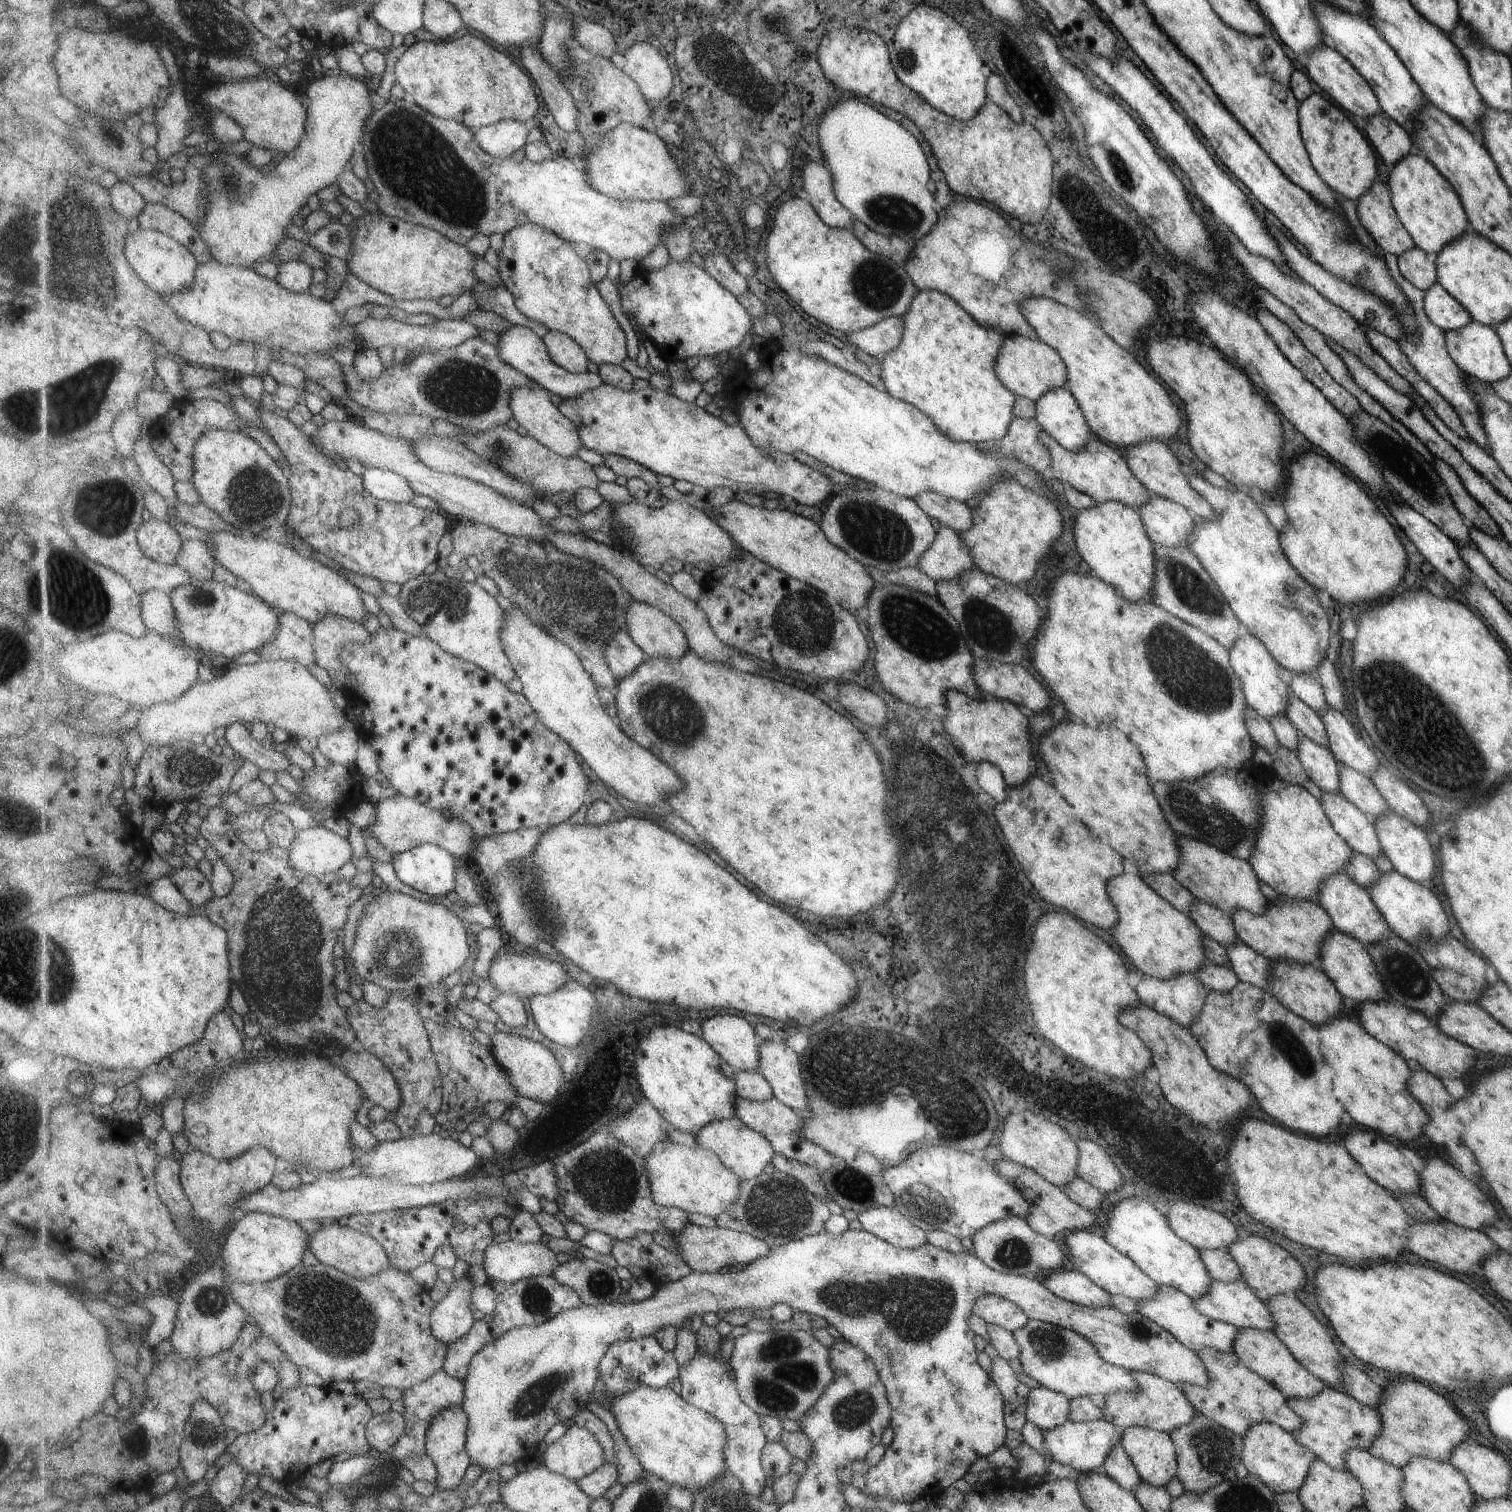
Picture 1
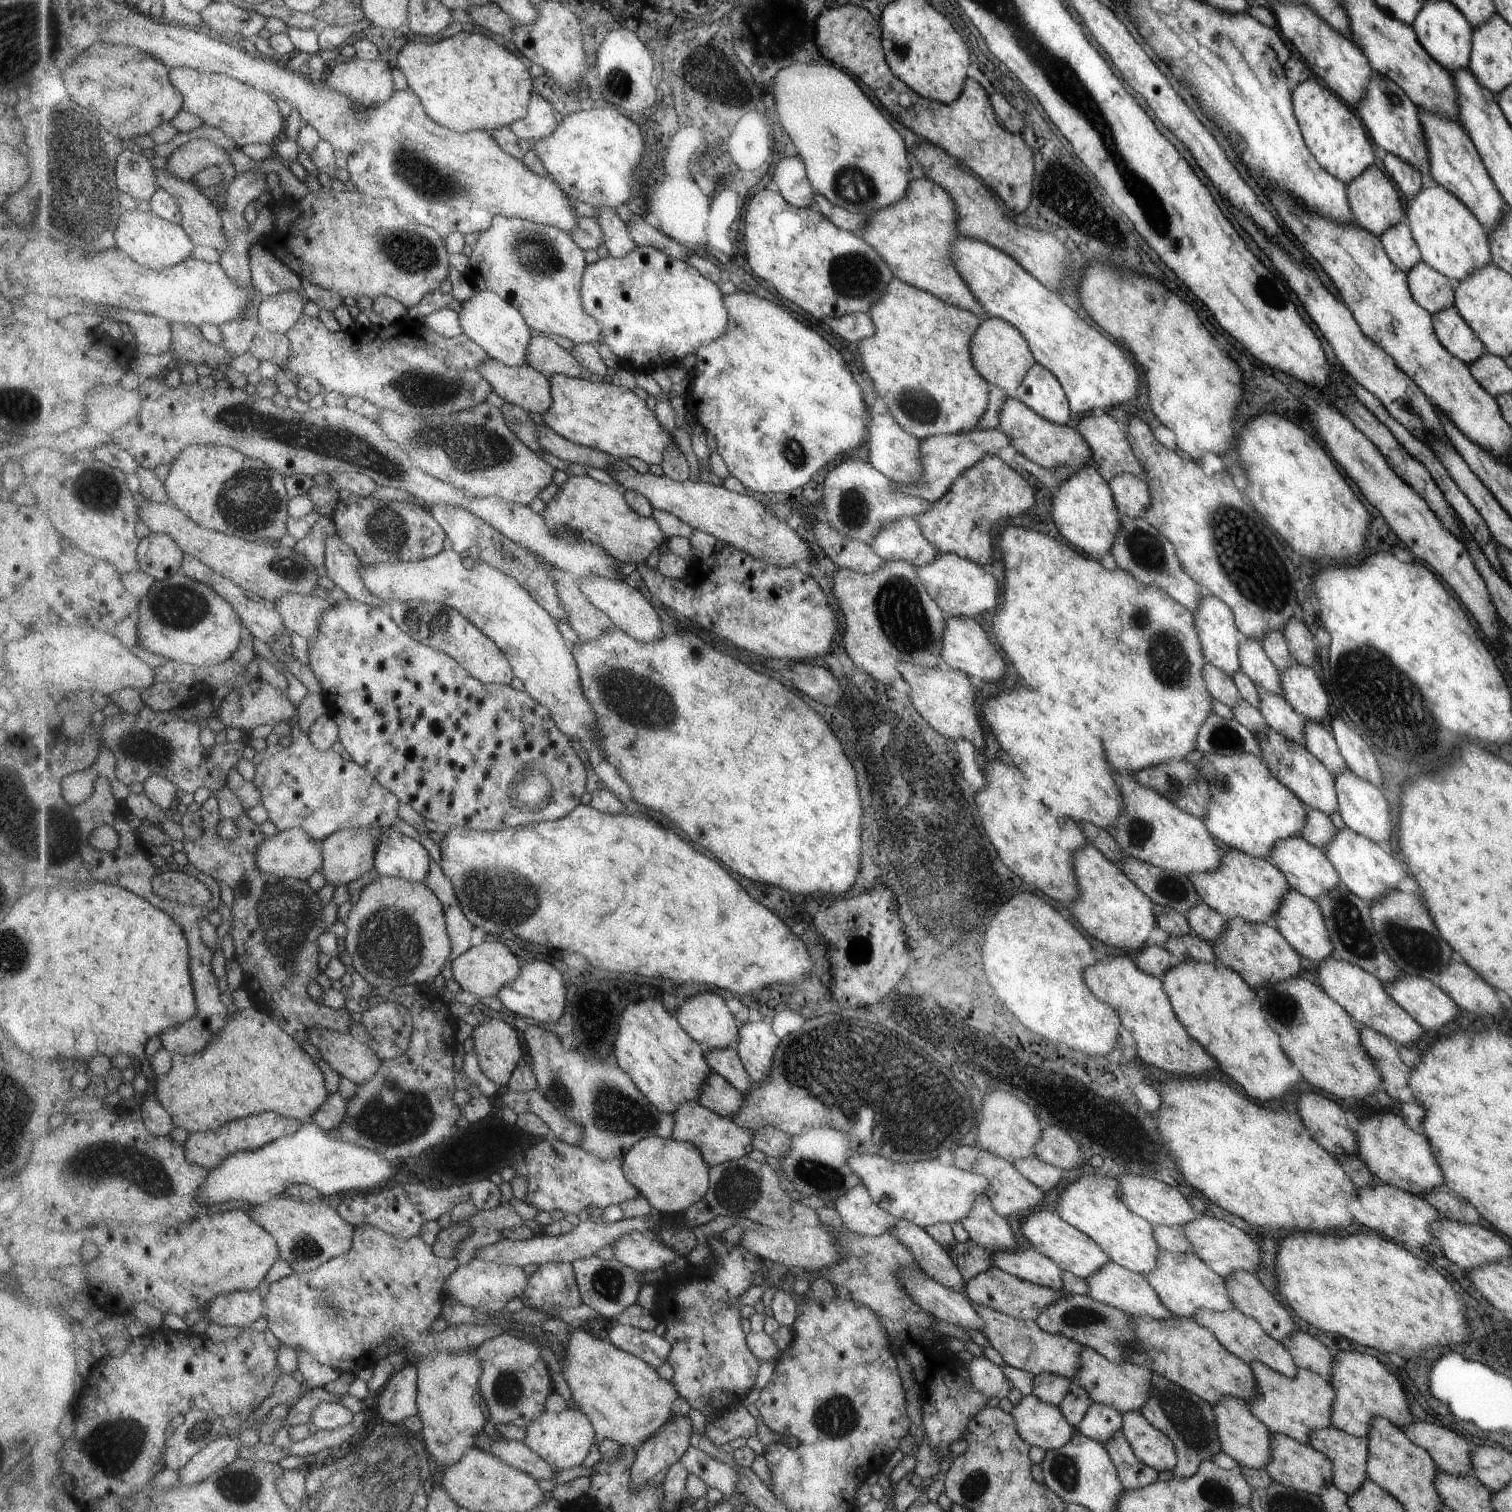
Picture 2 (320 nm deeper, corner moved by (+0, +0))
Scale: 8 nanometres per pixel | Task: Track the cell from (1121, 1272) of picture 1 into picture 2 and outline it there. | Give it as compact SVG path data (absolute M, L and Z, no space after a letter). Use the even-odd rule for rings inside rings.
M1038 1210L1027 1215L1020 1222L1021 1234L1031 1242L1033 1250L1052 1260L1061 1271L1069 1271L1079 1278L1094 1275L1107 1261L1111 1261L1106 1252L1095 1244L1091 1237L1079 1232L1059 1217L1055 1212Z

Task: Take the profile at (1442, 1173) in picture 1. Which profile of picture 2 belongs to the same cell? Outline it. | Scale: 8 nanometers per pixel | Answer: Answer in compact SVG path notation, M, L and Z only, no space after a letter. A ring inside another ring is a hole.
M1379 1112L1362 1118L1354 1135L1356 1154L1371 1171L1376 1182L1419 1196L1443 1183L1442 1169L1435 1160L1427 1137L1423 1132L1409 1129L1398 1115Z

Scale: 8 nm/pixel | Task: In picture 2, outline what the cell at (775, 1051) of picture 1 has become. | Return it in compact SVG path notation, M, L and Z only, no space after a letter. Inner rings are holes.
M767 1020L747 1021L740 1027L736 1048L755 1085L761 1085L765 1079L769 1079L781 1041L775 1034L772 1022Z

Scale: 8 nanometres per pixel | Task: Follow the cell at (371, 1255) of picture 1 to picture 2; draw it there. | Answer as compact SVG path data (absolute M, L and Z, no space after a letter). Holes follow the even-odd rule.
M283 1194L265 1204L251 1206L248 1214L255 1219L255 1222L266 1228L276 1238L280 1258L285 1260L295 1273L314 1271L328 1260L349 1252L353 1246L355 1229L357 1227L349 1221L343 1220L338 1209L322 1204L317 1199L304 1201Z

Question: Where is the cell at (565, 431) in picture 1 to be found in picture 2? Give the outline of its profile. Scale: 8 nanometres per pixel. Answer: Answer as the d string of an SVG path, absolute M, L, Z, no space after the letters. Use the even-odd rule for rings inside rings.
M489 357L479 370L499 397L526 412L543 414L554 403L549 377L529 364L511 367Z

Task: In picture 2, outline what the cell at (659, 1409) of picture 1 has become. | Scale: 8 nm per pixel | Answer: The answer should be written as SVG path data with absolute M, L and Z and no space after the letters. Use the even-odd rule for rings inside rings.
M580 1324L563 1346L566 1353L561 1361L563 1376L571 1390L571 1399L591 1420L597 1432L596 1445L602 1438L609 1438L623 1446L638 1448L675 1416L677 1410L673 1402L681 1394L675 1383L663 1380L647 1360L615 1346L611 1340L605 1342L595 1338Z

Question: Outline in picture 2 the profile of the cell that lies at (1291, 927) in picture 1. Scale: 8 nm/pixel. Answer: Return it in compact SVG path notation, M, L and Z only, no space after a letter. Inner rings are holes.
M1230 848L1223 853L1220 865L1212 871L1189 873L1201 902L1215 909L1226 920L1241 917L1251 923L1271 923L1282 898L1289 892L1286 877L1269 860L1249 856L1239 849Z

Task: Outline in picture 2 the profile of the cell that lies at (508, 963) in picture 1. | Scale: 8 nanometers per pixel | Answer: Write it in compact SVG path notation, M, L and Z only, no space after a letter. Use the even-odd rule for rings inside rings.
M483 942L467 949L461 956L451 962L453 978L462 989L478 995L496 996L503 985L515 980L522 972L523 963L505 944L501 942Z

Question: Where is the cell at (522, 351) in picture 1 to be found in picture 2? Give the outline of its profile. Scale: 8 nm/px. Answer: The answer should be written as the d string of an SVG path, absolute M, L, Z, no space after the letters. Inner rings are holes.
M479 290L478 294L466 300L463 306L464 312L460 312L463 333L469 335L476 343L479 343L487 351L489 357L511 367L527 364L528 346L533 338L533 330L531 330L530 324L527 324L526 317L523 316L523 313L518 308L515 308L514 304L503 300L503 297L495 291Z

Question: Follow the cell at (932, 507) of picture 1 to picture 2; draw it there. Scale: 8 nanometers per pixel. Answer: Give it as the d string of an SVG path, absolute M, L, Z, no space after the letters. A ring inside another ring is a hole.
M887 412L871 417L867 427L867 460L878 469L883 476L893 481L910 483L916 481L920 475L921 467L918 455L919 441L907 434Z

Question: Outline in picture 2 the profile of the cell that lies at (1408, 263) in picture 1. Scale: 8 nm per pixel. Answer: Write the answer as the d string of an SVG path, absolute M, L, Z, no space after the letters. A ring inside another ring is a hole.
M1399 221L1379 236L1386 255L1404 273L1421 260L1421 253L1411 235L1407 222Z

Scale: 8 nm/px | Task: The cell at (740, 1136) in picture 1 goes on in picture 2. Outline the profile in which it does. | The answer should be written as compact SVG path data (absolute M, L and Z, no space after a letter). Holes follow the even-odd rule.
M698 1100L683 1103L682 1107L674 1112L674 1117L676 1125L672 1138L693 1143L699 1147L704 1159L711 1167L741 1158L754 1149L755 1132L753 1130L739 1126L733 1117L724 1117L713 1112Z

